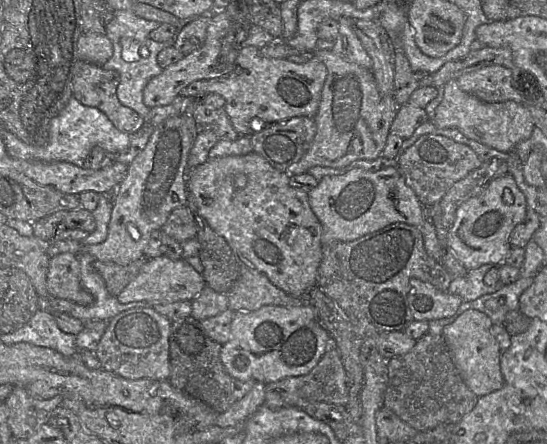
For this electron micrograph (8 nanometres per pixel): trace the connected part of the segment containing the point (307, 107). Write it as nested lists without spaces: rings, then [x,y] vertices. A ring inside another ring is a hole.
[[[241,46],[229,74],[193,81],[179,95],[197,99],[209,93],[221,95],[225,100],[223,109],[233,128],[239,135],[252,136],[270,123],[285,122],[292,117],[314,117],[326,76],[326,66],[315,57],[297,64],[264,57],[254,46]]]

